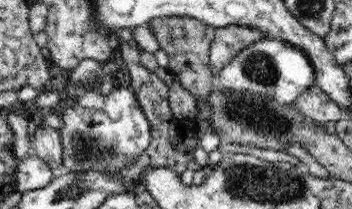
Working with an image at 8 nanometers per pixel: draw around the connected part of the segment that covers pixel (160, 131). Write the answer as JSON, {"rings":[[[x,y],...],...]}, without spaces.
{"rings":[[[113,37],[113,45],[119,48],[121,58],[131,77],[130,87],[133,89],[133,95],[135,95],[141,111],[145,113],[145,117],[147,117],[147,121],[151,125],[151,140],[149,140],[147,149],[151,167],[165,166],[173,168],[173,171],[177,171],[179,175],[187,168],[194,171],[201,170],[193,157],[193,150],[198,145],[195,139],[193,139],[195,138],[195,132],[197,132],[195,121],[191,119],[179,120],[179,118],[173,116],[173,112],[171,112],[171,108],[169,107],[169,87],[155,73],[151,73],[149,69],[141,65],[140,49],[136,44]]]}

